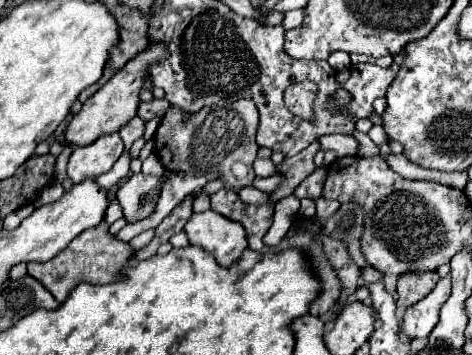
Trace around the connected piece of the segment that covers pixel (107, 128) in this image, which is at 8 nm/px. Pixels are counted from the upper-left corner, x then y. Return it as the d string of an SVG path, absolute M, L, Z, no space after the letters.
M156 44L144 52L140 52L134 60L130 60L130 64L126 64L120 72L116 72L94 96L90 96L82 110L78 114L72 116L68 128L66 128L66 142L72 144L72 146L88 146L92 144L94 140L98 140L100 136L104 134L112 134L112 132L118 132L118 128L126 122L130 122L134 116L136 116L136 106L140 104L138 100L138 92L144 84L144 78L146 78L146 68L154 62L154 60L160 60L162 56L166 56L166 50L160 48L162 44Z

